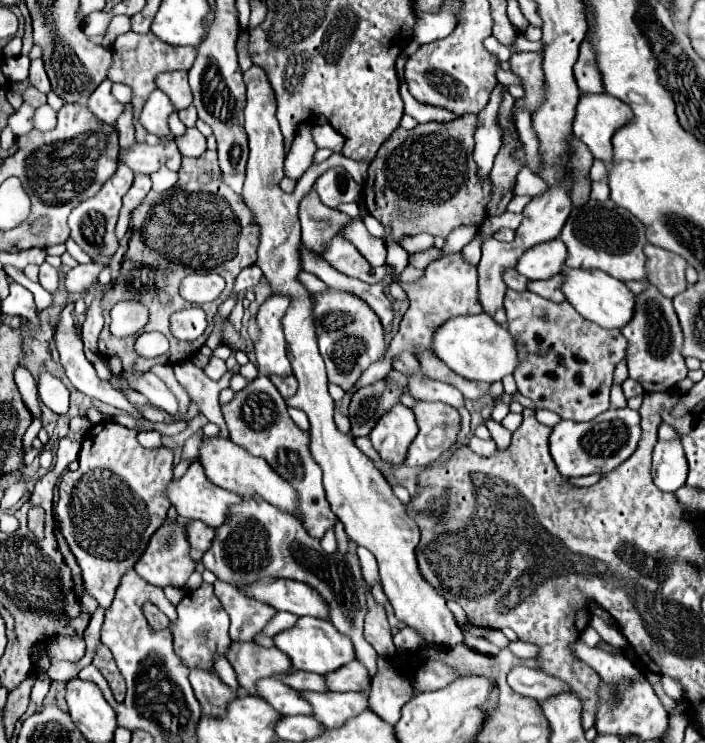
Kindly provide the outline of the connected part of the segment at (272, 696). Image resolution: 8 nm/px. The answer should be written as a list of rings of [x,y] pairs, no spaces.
[[[264,678],[258,682],[258,696],[270,702],[282,716],[296,716],[296,714],[312,714],[312,706],[300,698],[298,690],[292,690],[278,678]]]

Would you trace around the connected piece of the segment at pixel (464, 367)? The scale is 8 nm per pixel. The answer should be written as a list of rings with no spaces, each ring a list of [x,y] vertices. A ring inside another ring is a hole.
[[[488,314],[458,316],[458,318],[448,320],[434,334],[434,352],[448,368],[452,368],[462,378],[480,380],[488,384],[512,374],[516,366],[520,364],[518,350],[516,350],[516,338],[512,338],[508,328],[500,326]]]

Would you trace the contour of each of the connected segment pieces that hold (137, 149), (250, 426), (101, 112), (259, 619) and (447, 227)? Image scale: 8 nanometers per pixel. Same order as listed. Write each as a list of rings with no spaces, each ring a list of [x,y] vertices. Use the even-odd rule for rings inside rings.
[[[174,138],[166,140],[158,146],[134,144],[128,152],[120,152],[120,156],[136,174],[152,174],[152,172],[160,170],[162,166],[178,172],[180,160],[182,160]]]
[[[258,376],[244,390],[236,392],[234,398],[222,406],[226,426],[230,430],[232,442],[244,446],[250,454],[264,458],[272,470],[276,470],[284,480],[288,480],[300,494],[300,512],[302,524],[310,536],[322,538],[328,528],[332,528],[336,516],[328,506],[324,486],[322,486],[322,470],[314,462],[310,454],[310,436],[300,430],[292,418],[288,416],[288,408],[276,386],[268,376]]]
[[[104,80],[94,94],[88,98],[88,108],[106,124],[116,124],[118,116],[124,112],[124,104],[118,102],[112,94],[110,94],[110,80]]]
[[[222,580],[214,582],[214,594],[230,616],[230,638],[234,642],[250,642],[276,614],[272,606],[256,602],[240,594],[240,590],[232,590],[232,586]]]
[[[460,116],[452,122],[428,122],[418,124],[414,130],[396,128],[388,142],[380,146],[376,158],[370,162],[368,178],[362,186],[362,196],[368,212],[386,228],[388,238],[396,244],[404,236],[416,236],[420,232],[428,232],[432,236],[446,238],[454,228],[464,224],[480,224],[486,218],[486,202],[490,196],[490,182],[478,182],[476,164],[472,160],[474,150],[474,132],[478,118],[476,116]],[[398,208],[412,208],[422,212],[418,222],[402,222],[396,216]]]

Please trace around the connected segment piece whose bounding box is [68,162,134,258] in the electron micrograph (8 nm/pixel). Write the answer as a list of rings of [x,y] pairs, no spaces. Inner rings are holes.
[[[118,162],[118,170],[114,172],[114,176],[100,188],[100,192],[94,198],[84,200],[80,206],[76,206],[68,218],[70,230],[72,230],[72,238],[76,240],[76,244],[90,256],[112,256],[118,250],[118,238],[114,232],[116,220],[118,220],[118,212],[122,206],[122,198],[124,194],[130,190],[134,180],[134,172],[128,170],[128,166],[124,166],[124,162]]]

